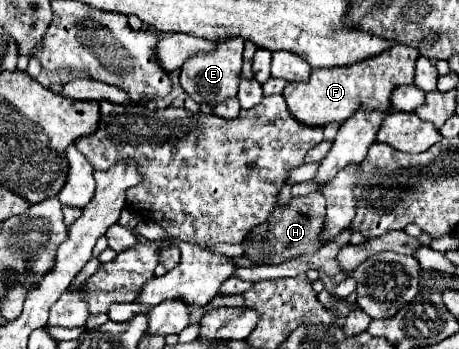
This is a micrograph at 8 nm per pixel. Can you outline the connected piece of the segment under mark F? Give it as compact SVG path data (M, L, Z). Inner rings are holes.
M396 42L392 48L372 58L366 58L364 62L356 62L350 66L336 66L336 68L312 68L310 80L290 82L282 94L286 98L288 110L302 124L326 126L334 120L344 122L358 108L386 110L390 106L392 88L400 84L412 84L418 56L420 56L418 48L410 48L406 44Z

